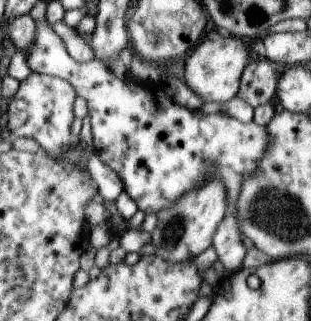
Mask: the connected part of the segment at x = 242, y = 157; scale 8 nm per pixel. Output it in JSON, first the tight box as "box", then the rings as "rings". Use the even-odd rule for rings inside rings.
{"box":[25,21,268,272],"rings":[[[46,21],[35,23],[35,40],[25,60],[30,71],[66,80],[74,88],[75,94],[86,101],[93,153],[120,178],[124,193],[128,194],[140,211],[157,214],[161,209],[171,206],[186,192],[199,188],[207,178],[219,178],[225,189],[225,210],[212,232],[211,246],[226,272],[234,272],[234,269],[238,271],[247,250],[242,244],[244,235],[239,228],[235,201],[241,181],[251,175],[264,155],[268,141],[265,125],[258,125],[253,119],[244,123],[220,111],[204,114],[197,107],[196,110],[191,110],[178,106],[158,82],[145,84],[132,76],[121,78],[113,74],[101,61],[94,59],[75,62],[65,50],[62,40]]]}

